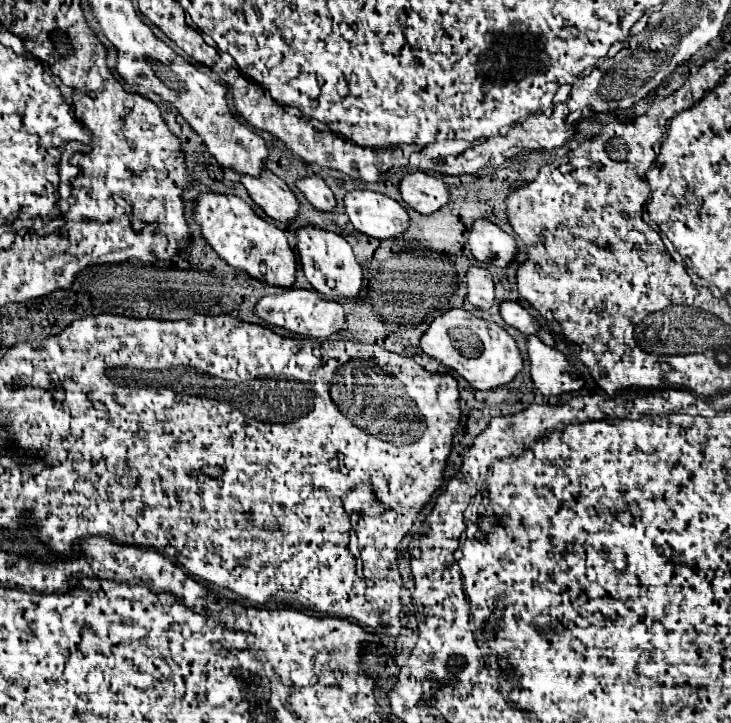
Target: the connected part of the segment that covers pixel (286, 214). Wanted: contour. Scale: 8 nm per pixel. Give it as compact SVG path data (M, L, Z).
M264 170L260 178L242 176L242 184L248 190L250 198L266 212L268 218L278 222L296 220L298 198L278 176Z

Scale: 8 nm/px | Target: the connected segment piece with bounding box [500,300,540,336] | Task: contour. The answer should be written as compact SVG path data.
M510 300L502 302L502 304L500 304L500 312L502 312L502 318L504 318L504 322L506 322L508 326L520 330L520 332L526 334L526 336L540 332L540 324L532 318L532 314L530 314L526 308L520 306L518 302L510 302Z

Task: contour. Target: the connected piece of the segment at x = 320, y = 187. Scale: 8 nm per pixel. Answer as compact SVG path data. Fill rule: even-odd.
M318 176L302 178L296 182L296 186L302 190L306 200L318 210L318 212L332 212L336 208L336 198L332 190L326 186L326 182Z

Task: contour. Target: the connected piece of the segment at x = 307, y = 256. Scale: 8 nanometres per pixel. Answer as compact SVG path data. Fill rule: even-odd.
M314 226L300 228L298 234L298 248L300 248L300 262L304 268L304 274L312 288L326 298L356 298L358 292L362 290L362 266L358 264L352 246L334 232L324 232L316 230Z

